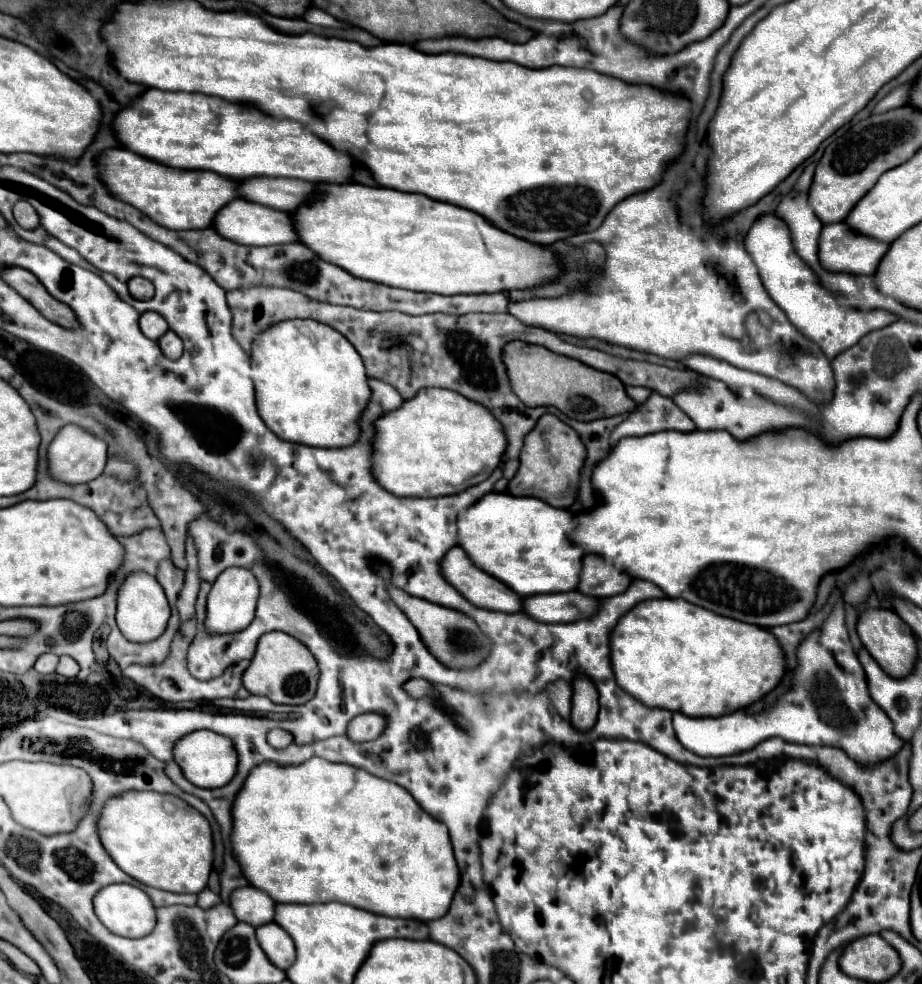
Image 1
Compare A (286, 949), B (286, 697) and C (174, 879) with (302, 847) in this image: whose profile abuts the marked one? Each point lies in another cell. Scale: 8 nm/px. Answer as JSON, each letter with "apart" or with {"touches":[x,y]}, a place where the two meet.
{"A":"apart","B":"apart","C":"apart"}

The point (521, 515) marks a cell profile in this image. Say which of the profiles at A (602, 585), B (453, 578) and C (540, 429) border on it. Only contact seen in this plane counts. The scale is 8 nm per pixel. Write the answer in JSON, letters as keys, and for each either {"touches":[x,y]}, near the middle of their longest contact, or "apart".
{"A":{"touches":[579,572]},"B":{"touches":[488,573]},"C":{"touches":[537,498]}}

